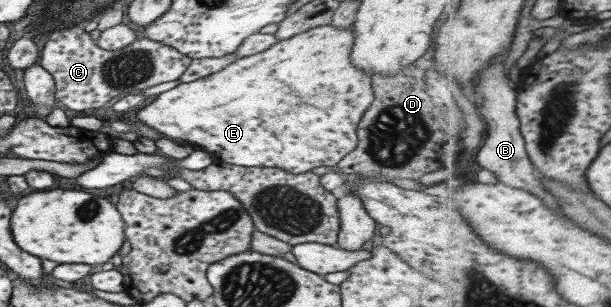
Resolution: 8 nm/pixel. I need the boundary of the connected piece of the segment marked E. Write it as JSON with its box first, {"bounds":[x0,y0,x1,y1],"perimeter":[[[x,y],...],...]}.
{"bounds":[137,25,373,175],"perimeter":[[[330,25],[321,26],[318,28],[298,33],[289,39],[277,41],[269,49],[261,53],[249,56],[248,58],[240,58],[224,67],[217,73],[212,73],[210,76],[198,78],[196,81],[180,83],[170,91],[160,93],[154,101],[148,102],[137,113],[137,118],[156,129],[158,133],[166,135],[170,139],[182,139],[188,144],[192,144],[194,148],[203,148],[207,151],[216,162],[231,164],[241,168],[279,168],[287,173],[299,175],[302,173],[312,172],[312,169],[317,167],[336,167],[342,161],[345,155],[354,151],[358,145],[357,127],[364,115],[364,112],[372,104],[373,95],[370,89],[371,78],[362,71],[356,70],[350,62],[350,51],[354,44],[353,25],[346,30],[338,30]]]}

